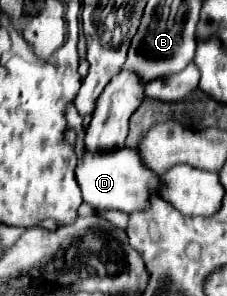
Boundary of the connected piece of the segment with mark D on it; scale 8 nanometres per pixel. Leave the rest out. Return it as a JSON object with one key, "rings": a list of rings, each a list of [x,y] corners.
{"rings":[[[128,147],[96,155],[84,153],[82,161],[76,167],[76,181],[82,189],[82,199],[100,211],[104,209],[118,209],[124,213],[146,211],[152,195],[160,195],[162,189],[160,175],[148,169],[138,149]]]}

